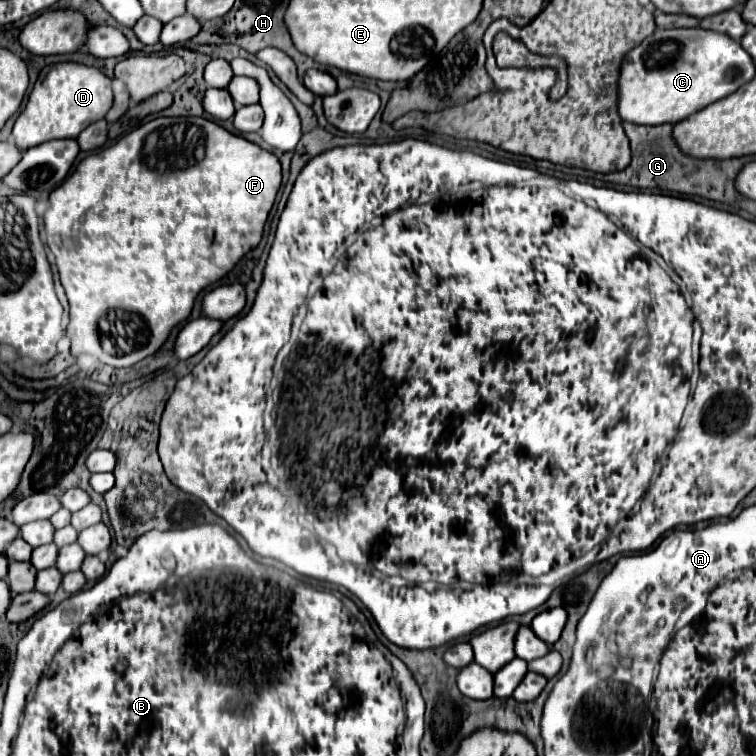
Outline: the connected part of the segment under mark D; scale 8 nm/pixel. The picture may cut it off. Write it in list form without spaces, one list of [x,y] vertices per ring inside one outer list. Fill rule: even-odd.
[[[80,63],[50,65],[46,67],[44,73],[40,73],[24,111],[14,123],[12,129],[14,143],[22,151],[26,151],[50,139],[78,137],[82,129],[104,119],[110,107],[112,107],[112,89],[110,89],[110,79],[104,73]]]

